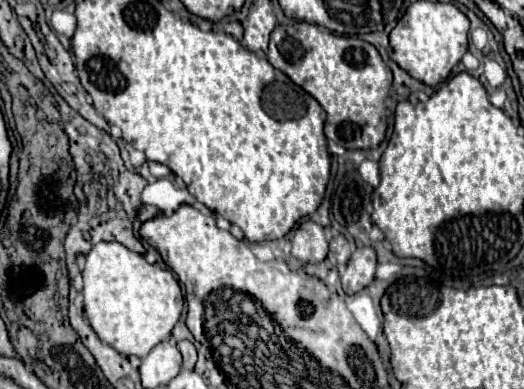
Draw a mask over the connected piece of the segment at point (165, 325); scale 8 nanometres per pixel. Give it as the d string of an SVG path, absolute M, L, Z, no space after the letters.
M98 242L86 256L84 314L102 342L120 354L144 358L158 342L168 340L184 308L184 296L172 272L148 264L118 242Z

